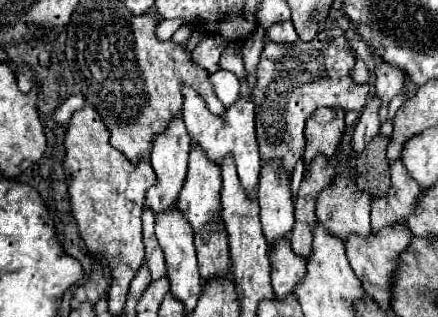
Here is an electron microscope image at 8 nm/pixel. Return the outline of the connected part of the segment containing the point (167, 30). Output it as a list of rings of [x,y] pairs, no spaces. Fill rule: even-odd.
[[[177,19],[159,23],[159,25],[157,25],[157,39],[159,39],[159,41],[169,41],[169,39],[173,37],[173,33],[175,33],[179,27],[181,27],[181,23],[179,23]]]

